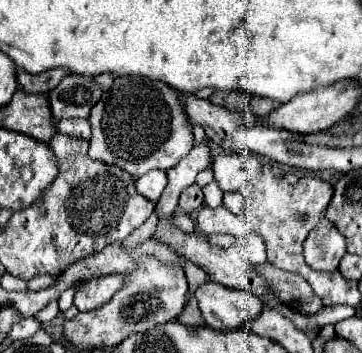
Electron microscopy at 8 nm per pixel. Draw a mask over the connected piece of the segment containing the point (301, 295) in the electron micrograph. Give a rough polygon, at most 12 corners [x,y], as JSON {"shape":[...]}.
{"shape":[[272,264],[258,268],[280,300],[312,316],[324,308],[302,276]]}

